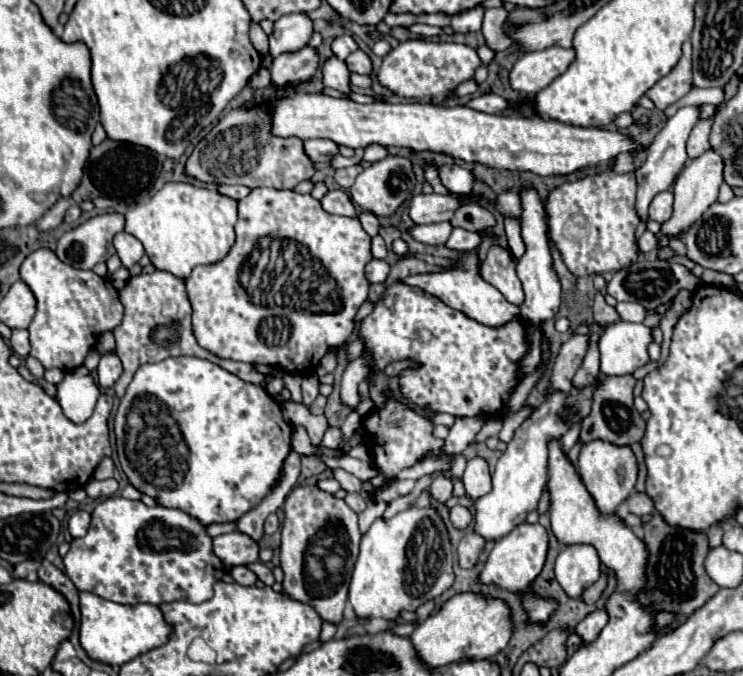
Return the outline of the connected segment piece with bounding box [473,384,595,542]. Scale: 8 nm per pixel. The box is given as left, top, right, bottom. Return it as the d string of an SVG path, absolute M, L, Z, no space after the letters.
M595 384L591 388L587 388L587 392L579 392L577 388L573 388L569 394L551 394L515 432L515 438L507 444L507 450L503 452L503 456L499 458L495 472L493 472L493 490L487 496L481 496L475 500L475 534L479 534L485 542L489 540L499 540L505 534L509 534L517 524L521 524L527 514L531 510L537 508L537 502L541 498L543 486L547 484L547 442L551 438L561 438L571 424L575 424L577 420L583 420L587 416L587 412L591 410L591 392L593 392Z

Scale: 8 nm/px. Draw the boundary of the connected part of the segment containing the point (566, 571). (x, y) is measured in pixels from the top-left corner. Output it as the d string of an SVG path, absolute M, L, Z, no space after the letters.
M589 544L565 546L555 562L555 578L569 598L581 598L583 590L601 576L601 562Z

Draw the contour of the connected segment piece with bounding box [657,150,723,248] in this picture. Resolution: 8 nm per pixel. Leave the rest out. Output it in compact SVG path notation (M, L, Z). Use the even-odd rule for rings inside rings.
M707 150L697 160L691 160L681 170L681 174L677 176L677 180L673 184L673 196L675 196L673 214L671 214L669 220L665 220L661 224L661 230L657 232L657 244L659 244L659 248L665 248L671 238L683 236L699 220L699 216L703 216L703 212L713 202L717 202L717 194L719 194L721 182L723 182L723 162L719 160L719 154L717 152L711 152L711 150Z

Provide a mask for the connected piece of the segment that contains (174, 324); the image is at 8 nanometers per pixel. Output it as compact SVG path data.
M155 270L153 274L139 274L135 278L129 278L125 288L119 292L119 300L123 304L123 320L115 328L115 340L117 340L117 356L123 362L123 374L115 382L115 392L121 398L123 392L127 390L127 384L131 382L131 376L135 370L145 364L145 362L161 362L171 356L197 356L215 362L217 366L225 368L227 372L239 376L245 382L251 384L265 384L265 374L257 372L253 364L247 362L237 362L237 360L225 360L209 350L201 348L195 340L193 334L193 324L191 324L191 302L187 298L185 282L175 278L169 272L159 272Z

